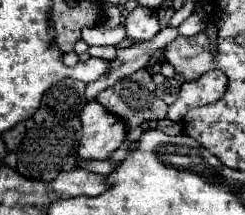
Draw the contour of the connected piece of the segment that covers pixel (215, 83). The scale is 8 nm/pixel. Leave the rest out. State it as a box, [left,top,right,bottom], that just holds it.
[168,72,226,122]

